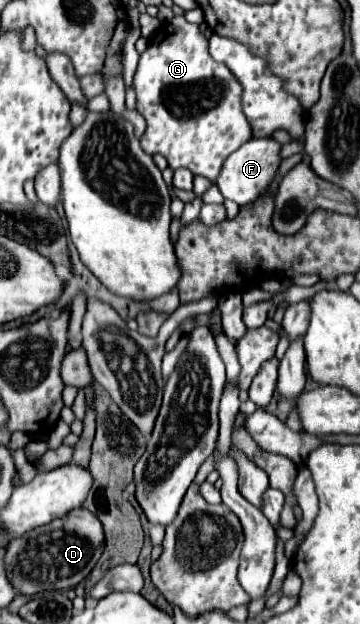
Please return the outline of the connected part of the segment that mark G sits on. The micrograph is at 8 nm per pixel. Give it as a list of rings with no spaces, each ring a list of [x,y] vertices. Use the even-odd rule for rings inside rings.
[[[174,16],[170,22],[150,38],[148,48],[140,54],[140,62],[134,74],[136,90],[136,110],[146,118],[146,132],[140,138],[142,150],[146,154],[162,154],[170,168],[188,168],[192,174],[216,180],[224,160],[244,142],[252,138],[252,128],[242,112],[242,84],[234,80],[234,74],[210,58],[208,38],[200,32],[198,24],[186,22],[184,16]]]

